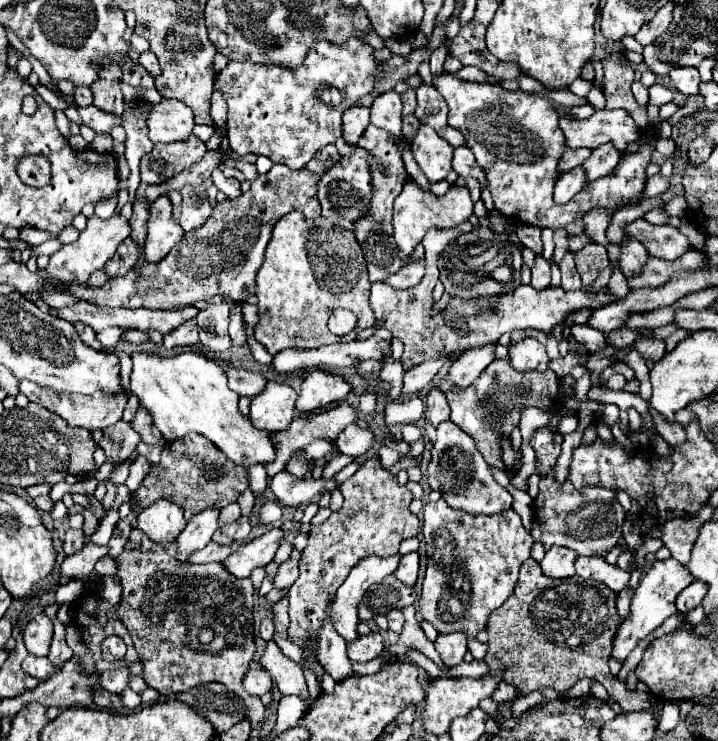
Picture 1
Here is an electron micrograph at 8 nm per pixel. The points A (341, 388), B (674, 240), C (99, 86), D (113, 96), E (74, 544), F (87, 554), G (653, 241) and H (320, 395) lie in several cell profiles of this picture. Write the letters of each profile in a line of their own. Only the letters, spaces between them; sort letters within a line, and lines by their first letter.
A H
B G
C D
E
F

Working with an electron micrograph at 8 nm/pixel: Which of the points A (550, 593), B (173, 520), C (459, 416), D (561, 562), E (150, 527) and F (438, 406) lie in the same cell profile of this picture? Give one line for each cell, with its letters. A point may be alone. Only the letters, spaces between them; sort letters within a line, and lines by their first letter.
A
B E
C
D
F

